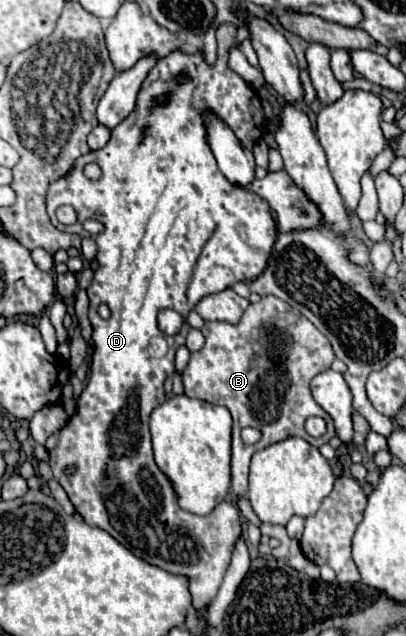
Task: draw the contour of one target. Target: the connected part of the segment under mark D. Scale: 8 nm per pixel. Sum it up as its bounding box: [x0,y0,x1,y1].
[46,23,278,611]

